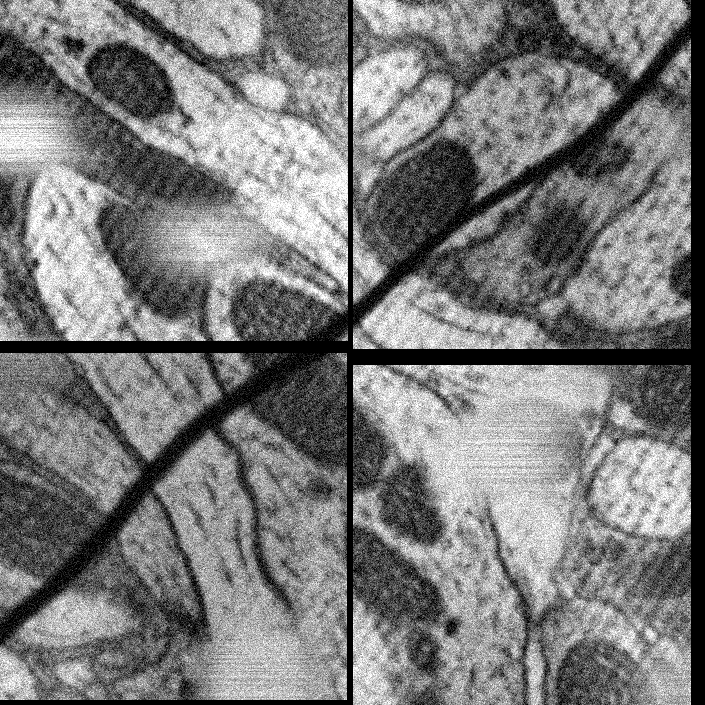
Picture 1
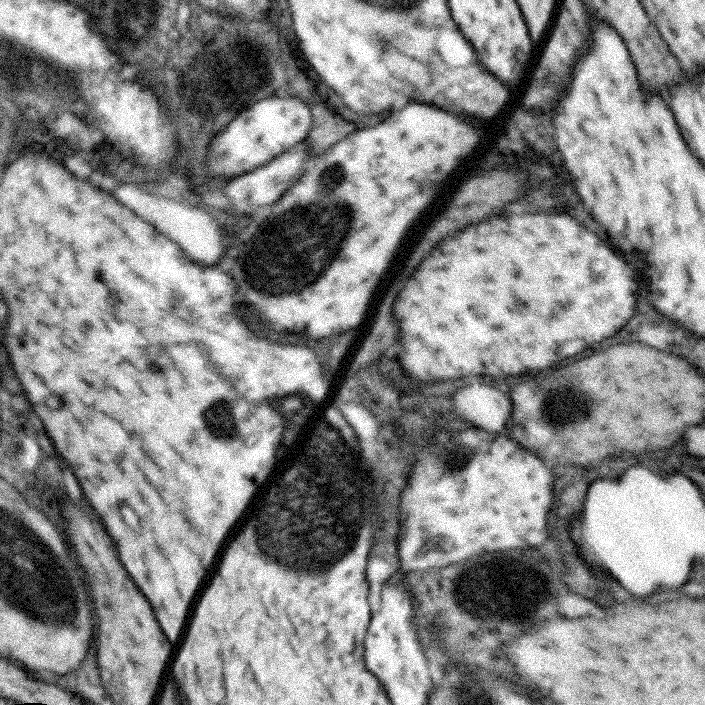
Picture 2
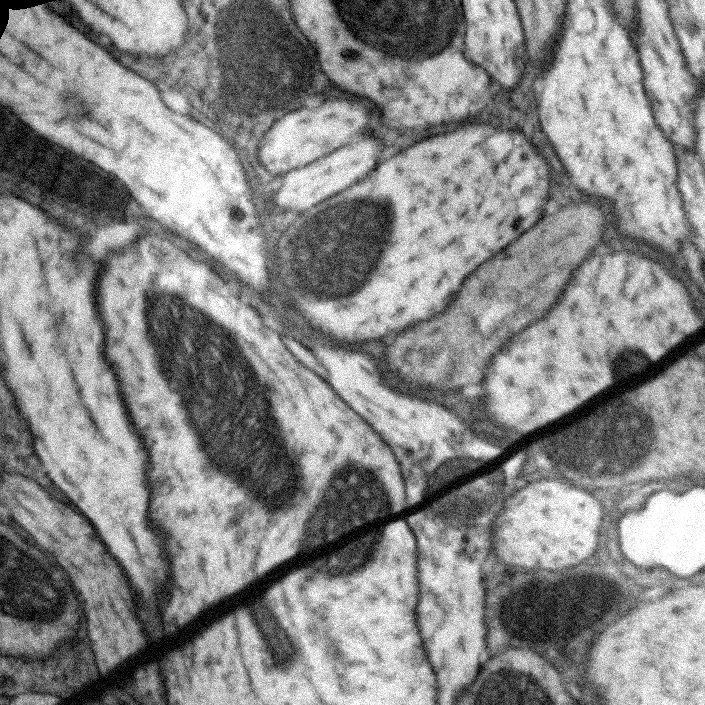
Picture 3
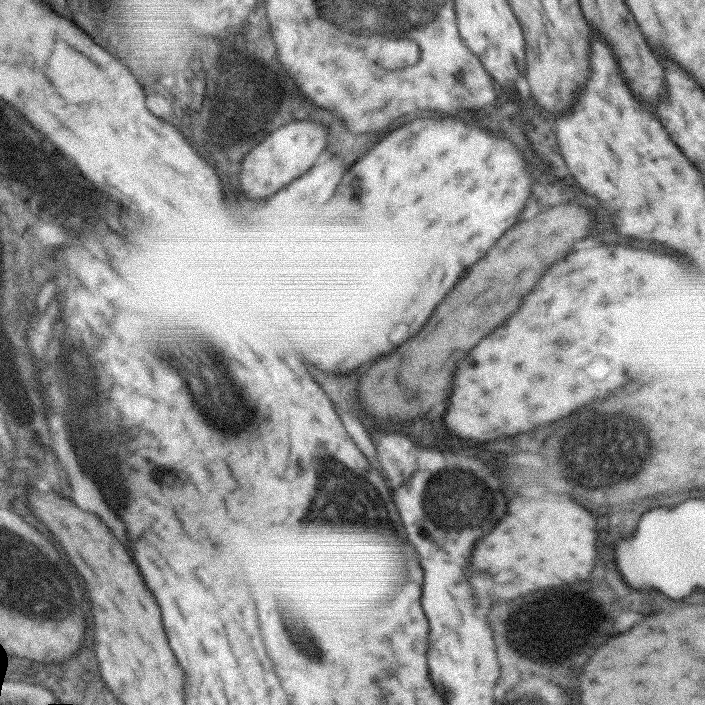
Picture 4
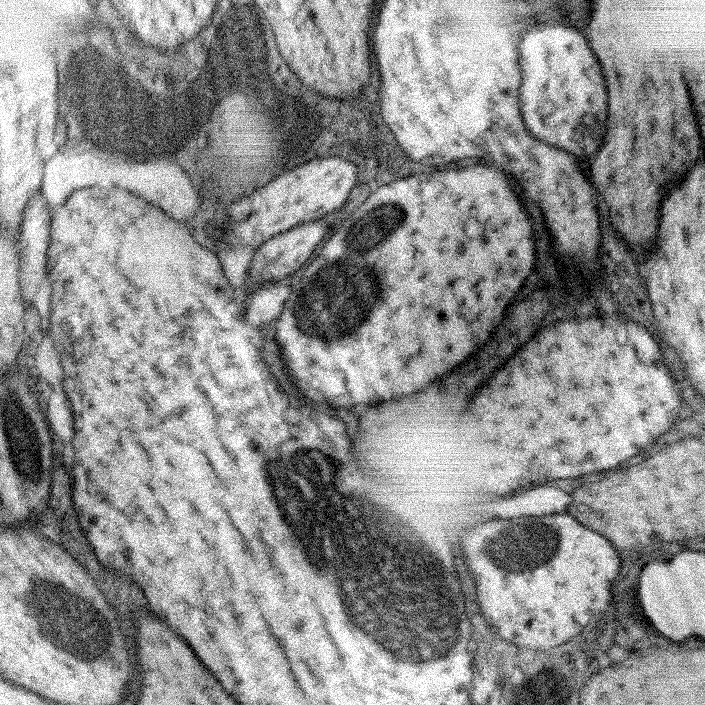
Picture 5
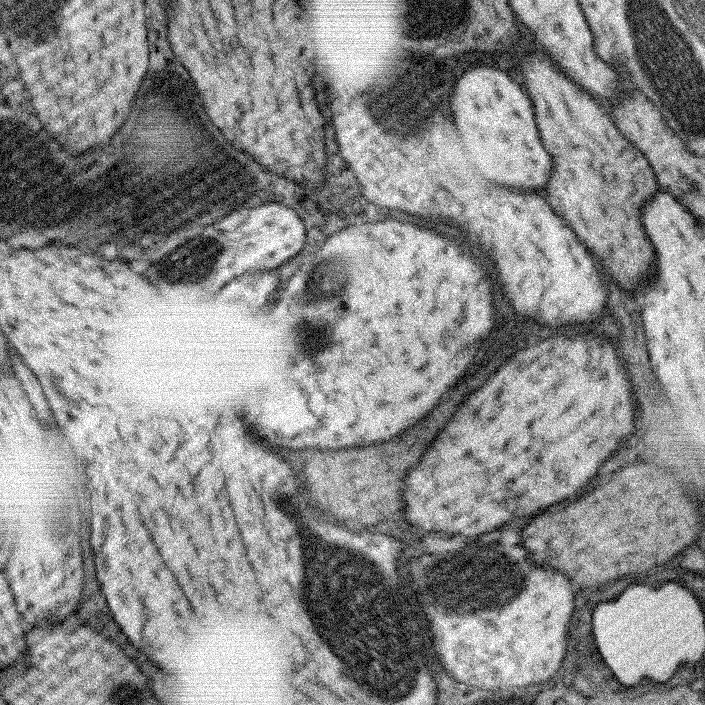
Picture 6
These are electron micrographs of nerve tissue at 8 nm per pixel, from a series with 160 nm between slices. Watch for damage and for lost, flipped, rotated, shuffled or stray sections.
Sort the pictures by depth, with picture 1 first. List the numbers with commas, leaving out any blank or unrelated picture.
1, 3, 4, 2, 5, 6

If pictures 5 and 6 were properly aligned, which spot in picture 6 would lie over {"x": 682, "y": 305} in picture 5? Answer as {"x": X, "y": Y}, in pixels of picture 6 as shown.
{"x": 660, "y": 281}

